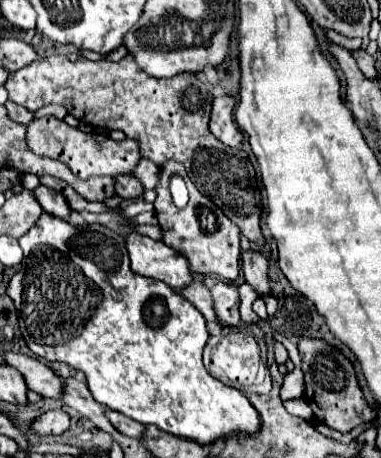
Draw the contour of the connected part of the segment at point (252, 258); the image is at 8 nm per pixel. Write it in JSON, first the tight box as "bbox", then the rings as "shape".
{"bbox":[241,250,271,294],"shape":[[[243,250],[241,262],[243,262],[243,272],[245,272],[247,284],[251,284],[257,294],[271,294],[269,286],[267,286],[267,270],[269,270],[267,258],[255,250]]]}

